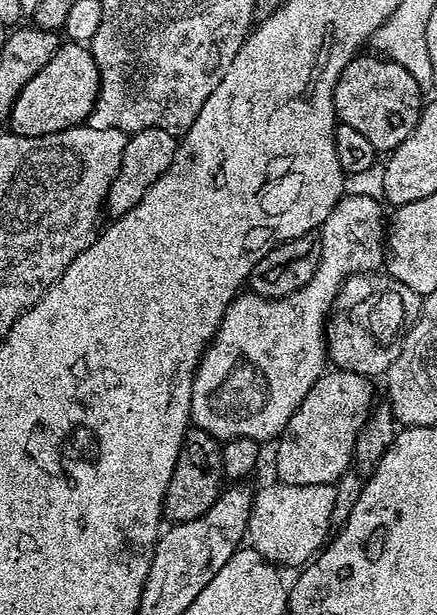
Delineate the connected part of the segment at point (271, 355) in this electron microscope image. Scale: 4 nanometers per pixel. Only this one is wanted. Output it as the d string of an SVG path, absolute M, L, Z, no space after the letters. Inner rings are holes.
M346 195L340 198L325 223L327 234L324 233L322 235L323 251L321 252L321 264L317 264L317 272L313 272L313 280L309 280L309 284L301 287L296 294L290 294L284 298L262 298L260 294L252 294L250 292L236 294L235 299L229 304L221 324L217 328L215 337L211 339L210 346L203 351L203 359L199 361L199 366L195 370L195 379L191 385L191 422L198 429L209 432L213 437L220 440L248 438L260 444L266 444L270 438L271 441L278 439L285 428L285 424L289 424L289 416L293 416L293 412L297 412L297 408L301 404L301 400L305 400L309 388L313 388L313 384L317 384L319 377L328 369L329 359L327 357L327 335L325 331L331 306L335 303L335 297L338 296L340 288L345 284L345 280L349 280L354 274L369 274L378 271L384 265L385 214L383 218L382 209L384 210L384 207L381 205L381 202L377 199L370 199L369 196Z

